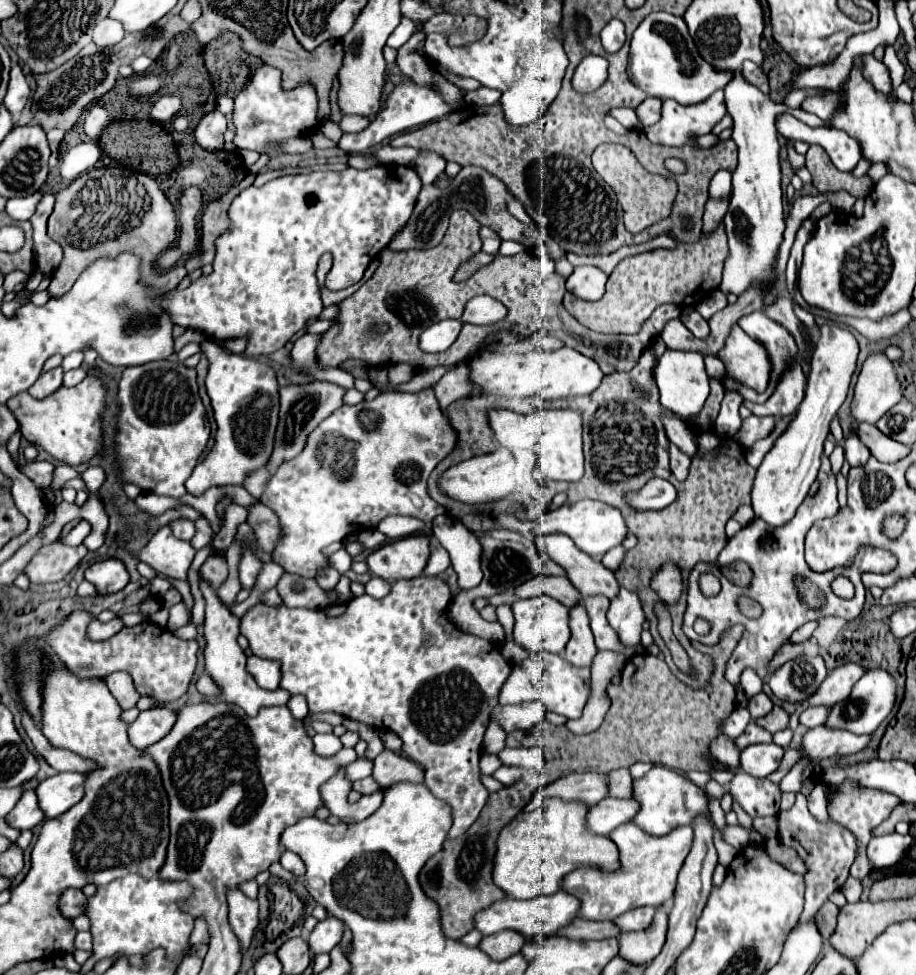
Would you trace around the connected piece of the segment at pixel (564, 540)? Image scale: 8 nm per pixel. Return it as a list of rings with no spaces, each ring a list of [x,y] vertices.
[[[565,534],[541,536],[547,554],[567,570],[567,578],[581,592],[581,596],[605,594],[609,600],[617,596],[619,582],[615,574],[601,564],[601,560],[589,558],[589,554],[575,548],[573,540]]]

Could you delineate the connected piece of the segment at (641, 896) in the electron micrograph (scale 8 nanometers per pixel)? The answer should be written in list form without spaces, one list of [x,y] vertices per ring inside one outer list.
[[[627,822],[611,832],[611,840],[617,844],[619,854],[621,854],[623,868],[619,872],[601,872],[595,868],[591,868],[591,870],[579,868],[563,878],[561,888],[581,900],[581,910],[579,910],[581,918],[585,918],[585,920],[615,920],[617,916],[621,916],[627,910],[633,910],[639,906],[663,906],[667,900],[673,898],[677,874],[679,874],[679,870],[691,850],[691,844],[693,844],[693,828],[691,826],[673,828],[673,832],[665,834],[665,836],[649,836],[647,832],[641,832],[641,828],[637,828],[637,824]]]

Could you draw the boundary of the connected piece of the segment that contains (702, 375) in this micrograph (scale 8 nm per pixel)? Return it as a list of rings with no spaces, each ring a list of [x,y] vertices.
[[[665,350],[665,354],[659,358],[655,378],[657,378],[657,388],[661,392],[661,404],[679,416],[683,422],[691,422],[693,418],[699,416],[707,396],[709,396],[709,376],[705,372],[705,356],[699,352],[675,352],[675,350]]]

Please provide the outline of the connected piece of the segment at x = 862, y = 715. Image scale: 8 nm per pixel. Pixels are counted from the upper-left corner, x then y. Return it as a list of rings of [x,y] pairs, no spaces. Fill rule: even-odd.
[[[883,668],[869,670],[853,686],[853,692],[849,694],[849,698],[845,698],[841,704],[835,704],[831,708],[831,714],[829,714],[829,720],[827,720],[825,726],[843,728],[843,730],[849,730],[853,734],[873,734],[879,728],[879,724],[891,714],[895,700],[897,700],[895,678],[889,672],[885,672]]]

